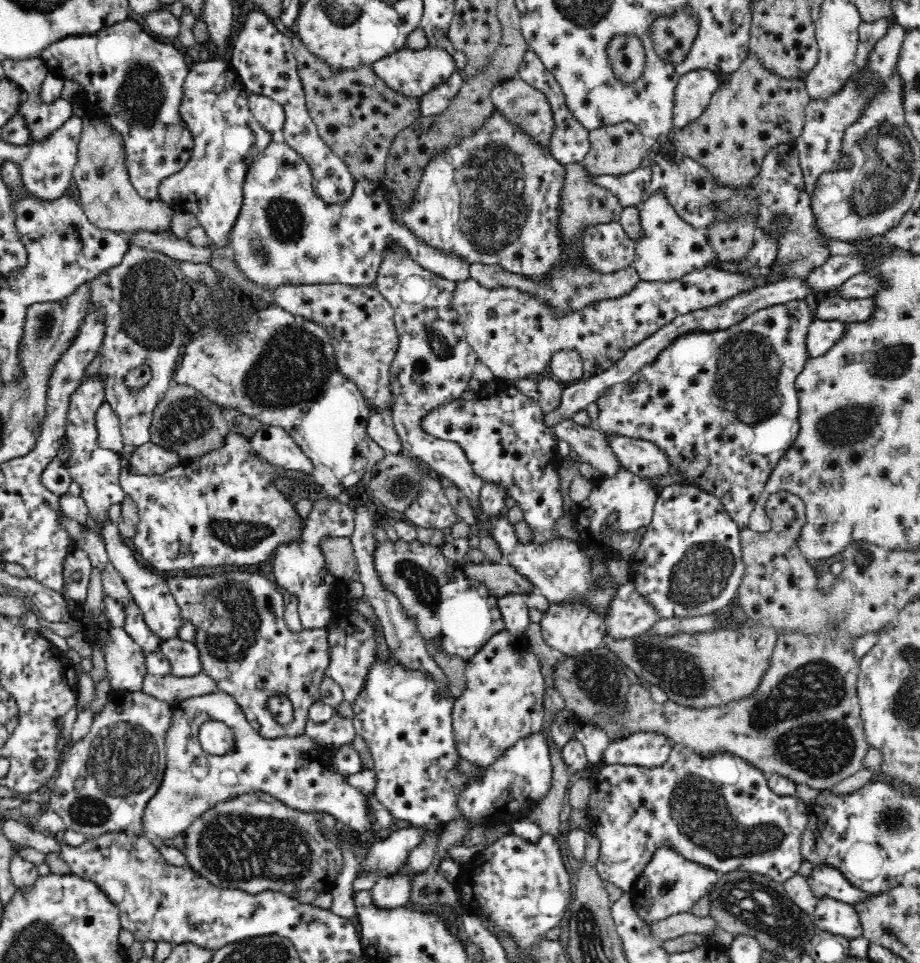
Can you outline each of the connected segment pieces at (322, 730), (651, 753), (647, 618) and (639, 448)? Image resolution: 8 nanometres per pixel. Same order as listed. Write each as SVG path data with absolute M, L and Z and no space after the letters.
M336 715L326 722L306 718L305 733L319 744L331 749L337 749L341 745L352 745L357 735L353 719L338 719Z
M638 730L628 737L611 741L603 752L602 761L658 766L668 758L672 744L669 736L661 730Z
M629 580L620 587L618 596L613 600L609 612L609 634L616 638L636 636L651 630L660 620L657 608L644 592L640 592L638 583Z
M614 436L610 444L621 465L644 479L666 476L673 469L668 453L652 442Z

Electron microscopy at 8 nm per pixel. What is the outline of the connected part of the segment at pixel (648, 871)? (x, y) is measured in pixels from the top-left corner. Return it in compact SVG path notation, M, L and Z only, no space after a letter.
M660 846L650 861L640 870L631 886L630 895L639 918L650 926L664 922L670 916L689 913L691 908L714 888L719 881L719 874L699 863L686 860L676 849Z

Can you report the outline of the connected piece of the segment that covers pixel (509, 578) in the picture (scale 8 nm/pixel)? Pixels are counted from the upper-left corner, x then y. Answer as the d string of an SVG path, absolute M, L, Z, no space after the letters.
M506 561L466 564L465 567L465 573L471 579L481 581L486 588L490 589L490 594L496 594L498 597L515 594L527 596L532 592L538 592L528 577L522 575L515 566L507 564Z

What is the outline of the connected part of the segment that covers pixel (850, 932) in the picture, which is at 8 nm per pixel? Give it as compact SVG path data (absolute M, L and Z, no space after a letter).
M823 898L814 905L811 916L813 924L822 931L842 935L849 940L863 936L858 912L850 904Z

